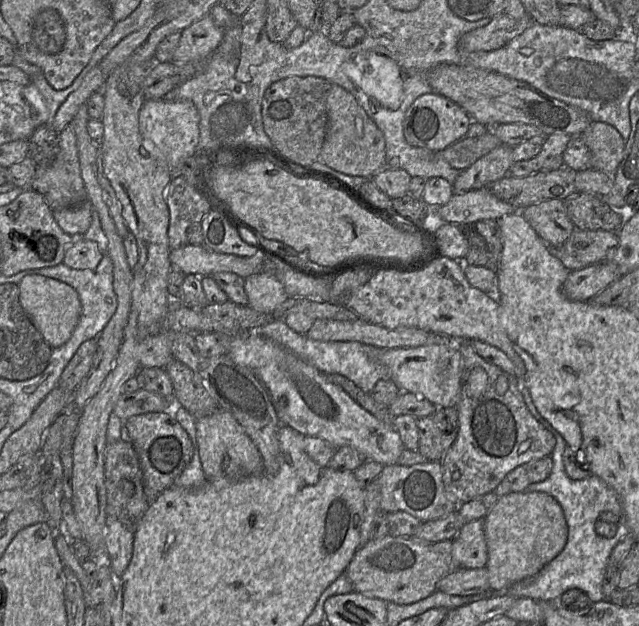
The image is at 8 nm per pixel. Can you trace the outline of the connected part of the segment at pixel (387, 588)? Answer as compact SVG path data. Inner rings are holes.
M386 535L358 548L345 575L355 592L387 603L411 604L437 592L437 583L457 568L451 551L452 540L430 543L412 537Z

